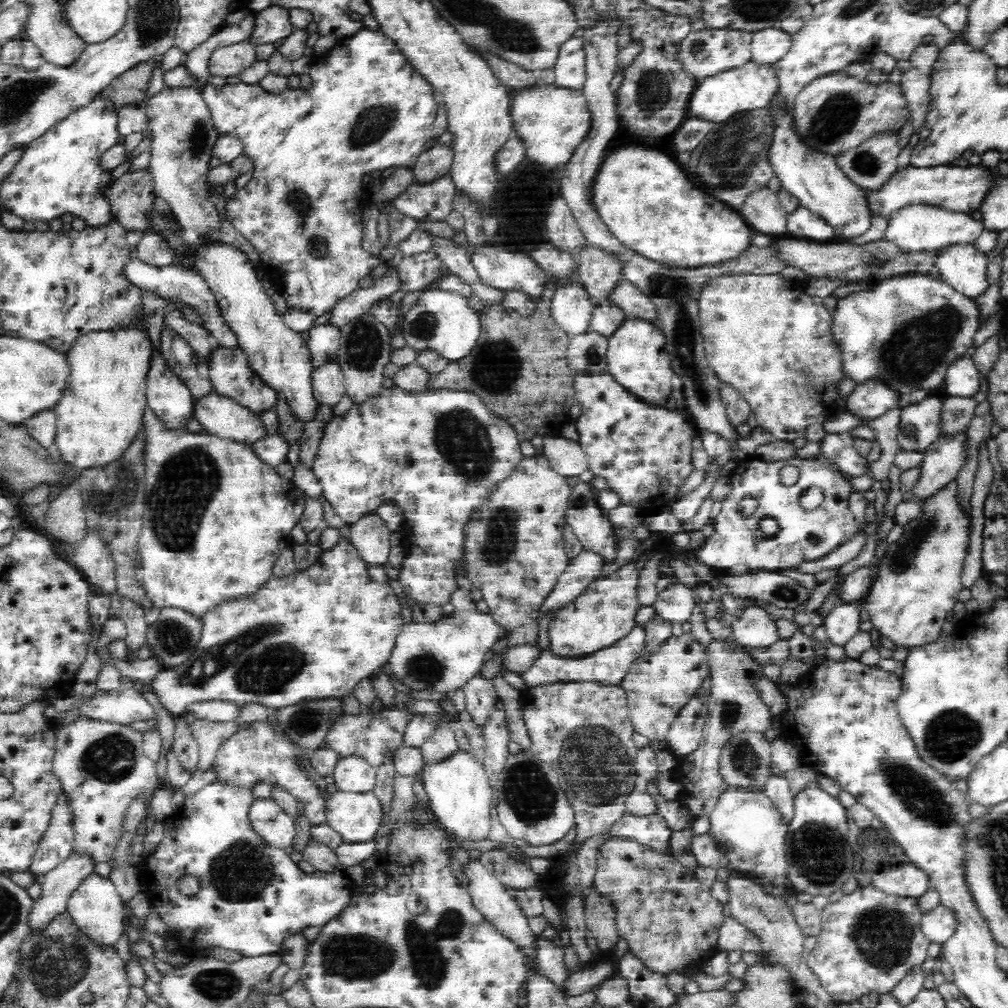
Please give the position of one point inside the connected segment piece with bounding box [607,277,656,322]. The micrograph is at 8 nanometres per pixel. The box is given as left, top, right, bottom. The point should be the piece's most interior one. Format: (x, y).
(633, 303)

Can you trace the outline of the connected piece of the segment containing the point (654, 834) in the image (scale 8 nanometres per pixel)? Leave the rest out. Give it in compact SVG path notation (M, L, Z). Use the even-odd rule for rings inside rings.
M628 810L614 822L608 831L610 837L632 839L654 852L677 859L672 853L672 834L674 830L668 826L664 817L656 811L647 815L636 815Z

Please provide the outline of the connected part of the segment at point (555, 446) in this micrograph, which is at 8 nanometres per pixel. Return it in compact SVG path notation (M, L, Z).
M566 437L546 438L543 442L543 456L550 467L562 476L579 476L587 470L587 458L580 443Z

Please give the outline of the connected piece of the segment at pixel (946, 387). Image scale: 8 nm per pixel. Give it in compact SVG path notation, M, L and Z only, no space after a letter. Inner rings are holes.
M970 356L953 360L942 384L944 396L972 397L983 388L983 379Z

